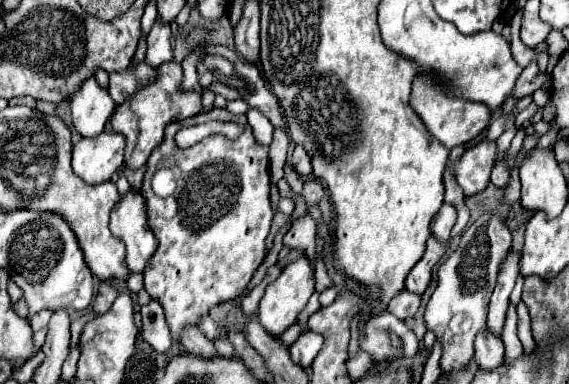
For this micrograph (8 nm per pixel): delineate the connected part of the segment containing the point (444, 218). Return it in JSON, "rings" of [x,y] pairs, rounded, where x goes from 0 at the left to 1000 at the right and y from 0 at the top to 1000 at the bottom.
{"rings":[[[779,529],[779,539],[772,544],[772,555],[764,560],[764,570],[757,576],[757,612],[768,628],[775,628],[779,638],[786,638],[789,617],[793,617],[793,596],[800,586],[800,570],[803,570],[803,555],[800,555],[796,534]]]}

